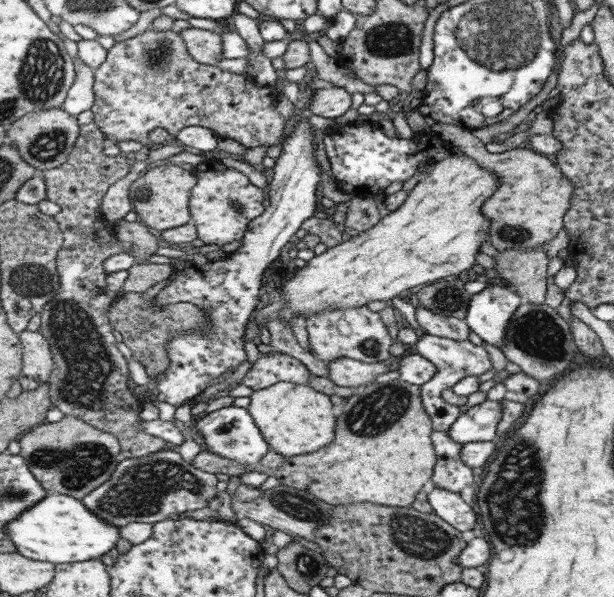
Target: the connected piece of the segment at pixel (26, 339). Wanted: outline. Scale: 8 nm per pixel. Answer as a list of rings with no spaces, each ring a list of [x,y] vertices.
[[[38,331],[18,333],[22,347],[21,369],[17,381],[22,391],[31,391],[48,381],[54,363],[47,340]]]

